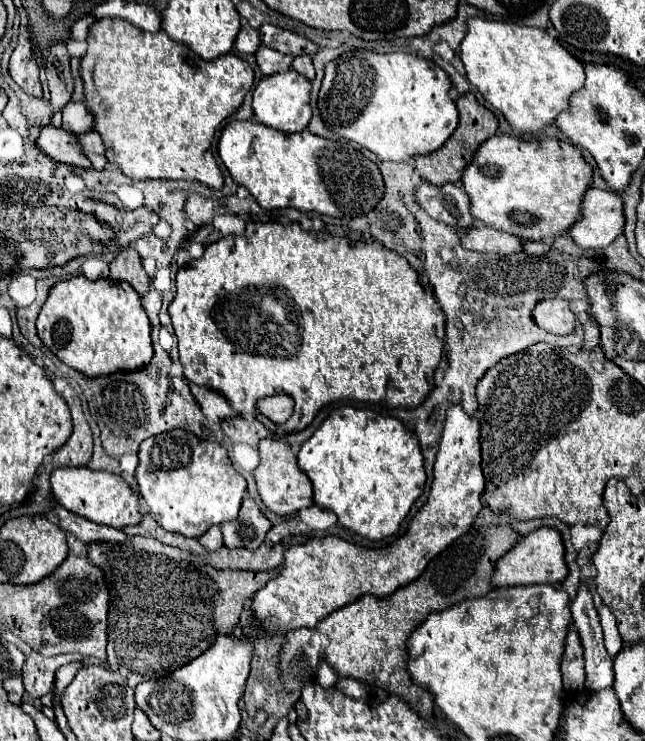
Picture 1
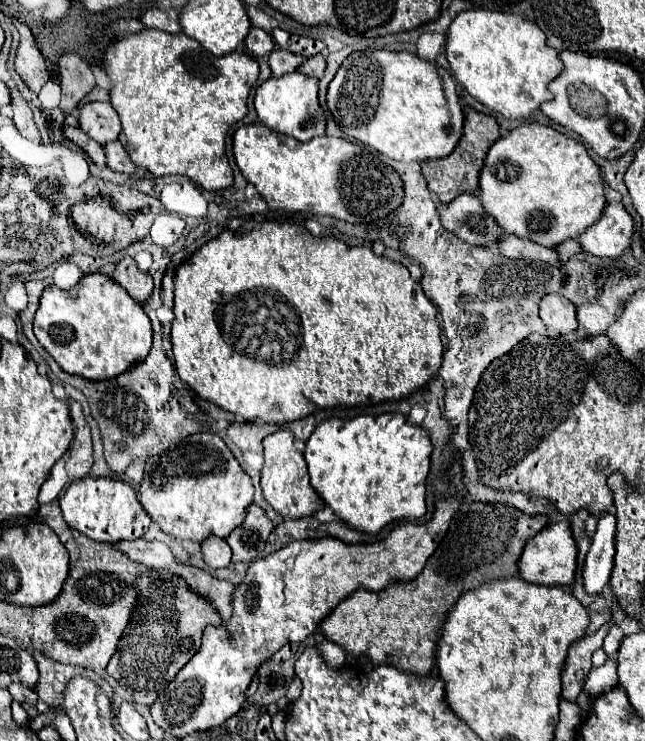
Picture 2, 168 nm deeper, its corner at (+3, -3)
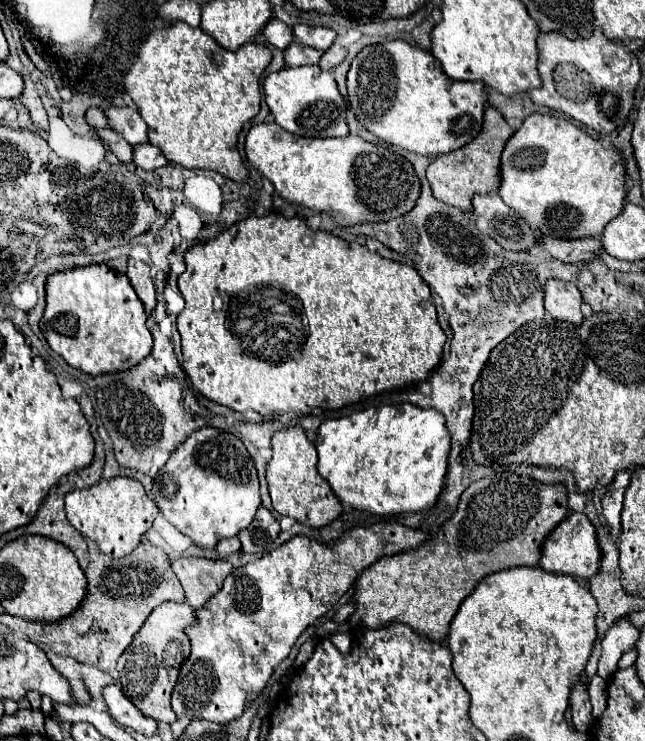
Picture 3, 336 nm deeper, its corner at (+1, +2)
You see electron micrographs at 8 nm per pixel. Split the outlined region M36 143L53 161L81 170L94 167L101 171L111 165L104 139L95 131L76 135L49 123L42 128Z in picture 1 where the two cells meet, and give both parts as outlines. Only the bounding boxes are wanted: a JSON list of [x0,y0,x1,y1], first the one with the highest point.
[[36,123,93,170],[78,131,111,170]]

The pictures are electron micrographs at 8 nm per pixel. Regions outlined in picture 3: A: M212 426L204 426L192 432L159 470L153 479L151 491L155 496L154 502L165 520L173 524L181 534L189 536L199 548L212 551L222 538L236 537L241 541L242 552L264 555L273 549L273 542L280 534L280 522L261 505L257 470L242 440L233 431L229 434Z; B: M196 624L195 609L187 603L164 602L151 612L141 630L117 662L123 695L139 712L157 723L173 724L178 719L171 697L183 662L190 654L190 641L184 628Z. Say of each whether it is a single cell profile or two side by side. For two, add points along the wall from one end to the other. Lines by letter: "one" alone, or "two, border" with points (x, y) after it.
A: two, border (261, 505), (248, 525), (235, 536)
B: one

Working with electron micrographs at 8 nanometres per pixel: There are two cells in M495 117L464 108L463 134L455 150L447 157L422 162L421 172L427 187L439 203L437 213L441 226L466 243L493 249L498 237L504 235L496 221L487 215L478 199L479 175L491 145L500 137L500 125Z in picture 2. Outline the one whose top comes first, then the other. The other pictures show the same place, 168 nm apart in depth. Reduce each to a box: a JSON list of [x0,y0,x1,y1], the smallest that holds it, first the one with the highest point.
[[421,107,500,204],[437,193,504,249]]

